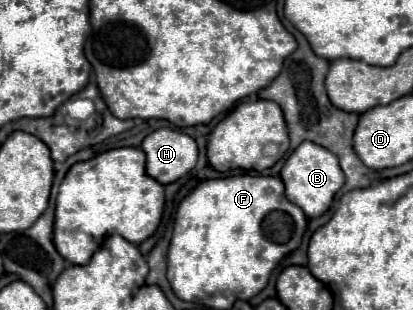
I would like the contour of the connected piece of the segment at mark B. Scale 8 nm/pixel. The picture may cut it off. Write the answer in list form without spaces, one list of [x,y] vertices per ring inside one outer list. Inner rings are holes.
[[[304,141],[284,163],[280,177],[286,185],[286,197],[288,201],[292,201],[294,205],[298,205],[308,219],[312,217],[320,217],[322,213],[328,211],[336,191],[344,185],[344,173],[336,161],[336,155],[330,153],[328,149],[312,143],[312,141]]]

